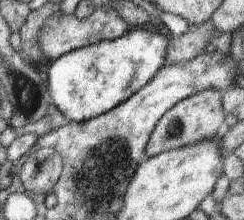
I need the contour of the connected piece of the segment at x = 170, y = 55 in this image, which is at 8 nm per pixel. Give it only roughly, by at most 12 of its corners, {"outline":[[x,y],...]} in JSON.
{"outline":[[211,21],[169,36],[167,65],[191,62],[216,28]]}

